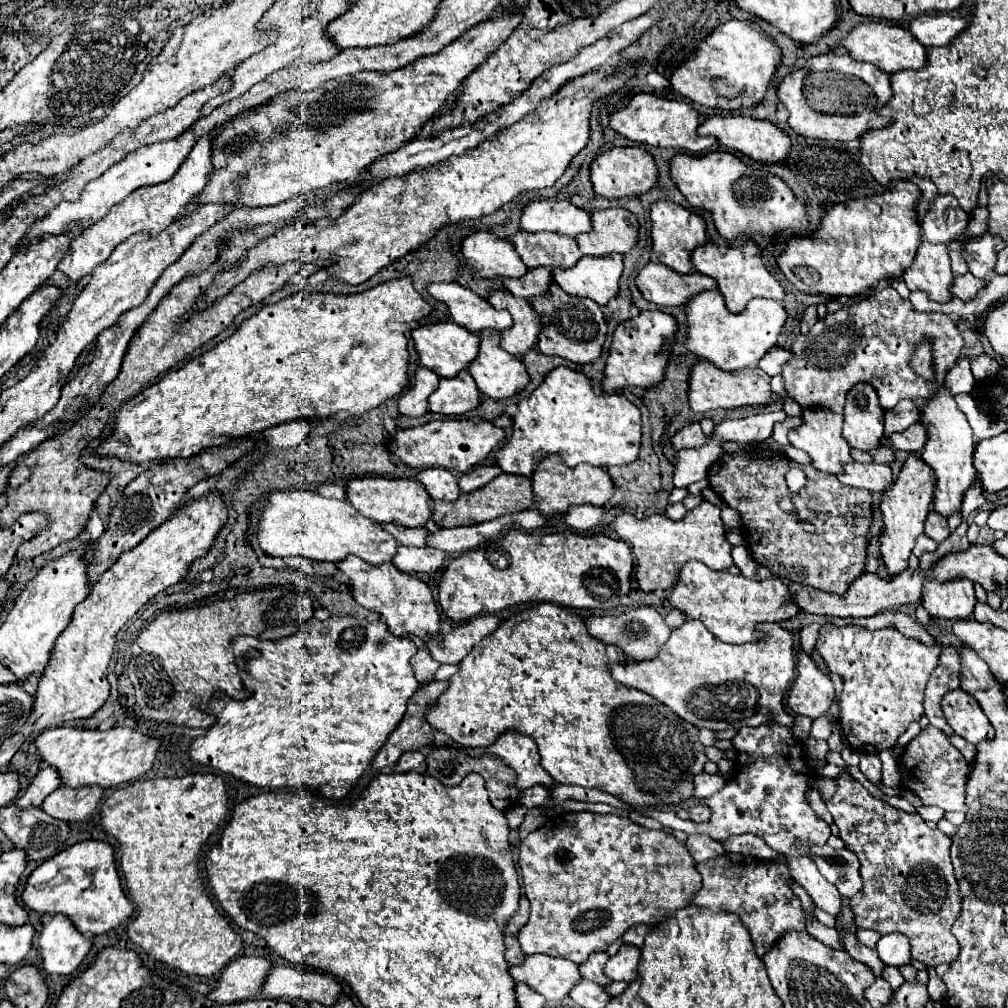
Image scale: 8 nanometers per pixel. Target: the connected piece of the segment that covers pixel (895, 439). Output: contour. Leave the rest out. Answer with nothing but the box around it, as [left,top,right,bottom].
[882,423,926,453]

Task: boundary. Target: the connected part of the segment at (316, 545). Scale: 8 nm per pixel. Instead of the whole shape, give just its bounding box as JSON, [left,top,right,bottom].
[256,489,398,565]

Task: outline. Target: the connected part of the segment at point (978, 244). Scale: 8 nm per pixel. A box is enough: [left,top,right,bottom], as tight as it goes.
[964,233,998,279]

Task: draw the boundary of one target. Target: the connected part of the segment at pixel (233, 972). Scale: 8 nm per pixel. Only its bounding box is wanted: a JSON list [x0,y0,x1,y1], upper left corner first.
[206,957,272,1003]

